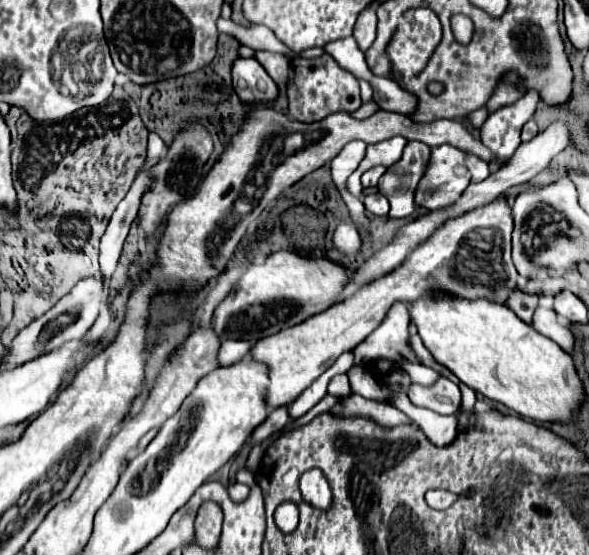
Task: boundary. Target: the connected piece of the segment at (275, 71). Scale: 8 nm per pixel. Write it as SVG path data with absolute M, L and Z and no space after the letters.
M257 51L255 53L255 59L263 65L263 69L269 73L269 77L281 85L281 83L287 83L287 73L289 73L289 59L283 57L283 55L275 55L275 53L269 53L269 51Z

